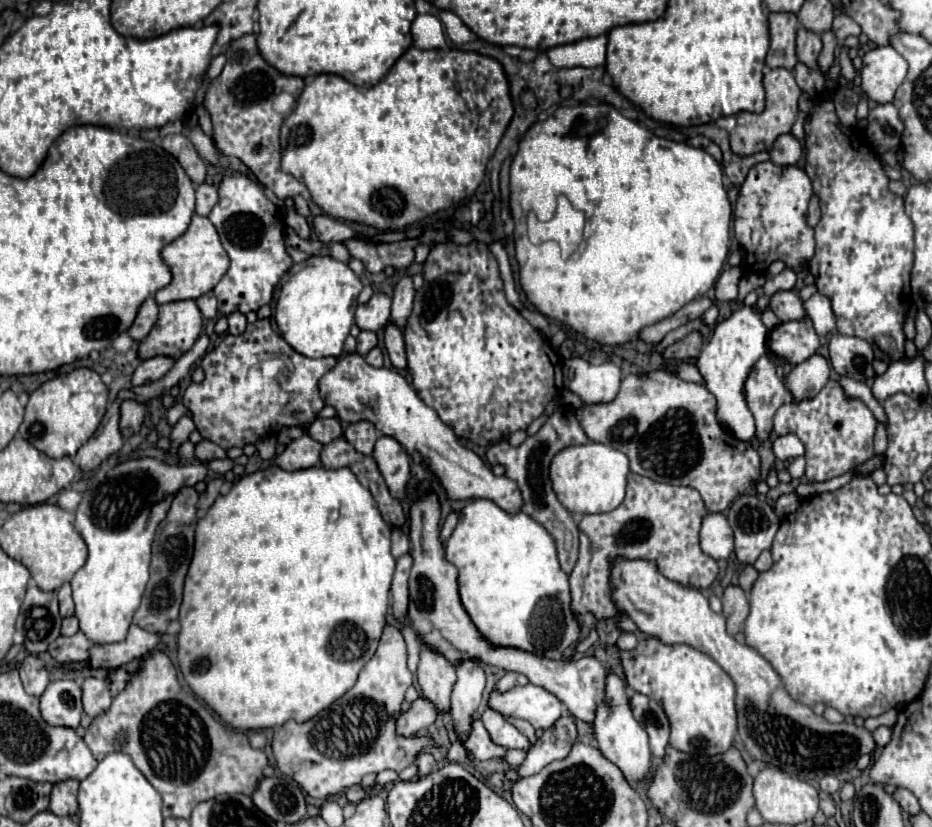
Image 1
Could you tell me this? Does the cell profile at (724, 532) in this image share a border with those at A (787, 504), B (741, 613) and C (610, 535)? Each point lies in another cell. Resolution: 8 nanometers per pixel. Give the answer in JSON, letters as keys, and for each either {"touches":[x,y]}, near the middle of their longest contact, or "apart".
{"A":"apart","B":"apart","C":{"touches":[699,540]}}

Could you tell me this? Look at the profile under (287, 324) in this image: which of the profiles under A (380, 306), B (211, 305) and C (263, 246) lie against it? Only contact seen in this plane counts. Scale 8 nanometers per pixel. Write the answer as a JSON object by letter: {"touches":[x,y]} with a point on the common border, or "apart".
{"A":{"touches":[354,313]},"B":"apart","C":{"touches":[280,282]}}

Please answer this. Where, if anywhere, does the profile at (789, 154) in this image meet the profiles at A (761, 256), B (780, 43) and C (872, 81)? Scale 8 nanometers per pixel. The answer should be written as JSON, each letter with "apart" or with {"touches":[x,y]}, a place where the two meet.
{"A":{"touches":[784,165]},"B":"apart","C":"apart"}

